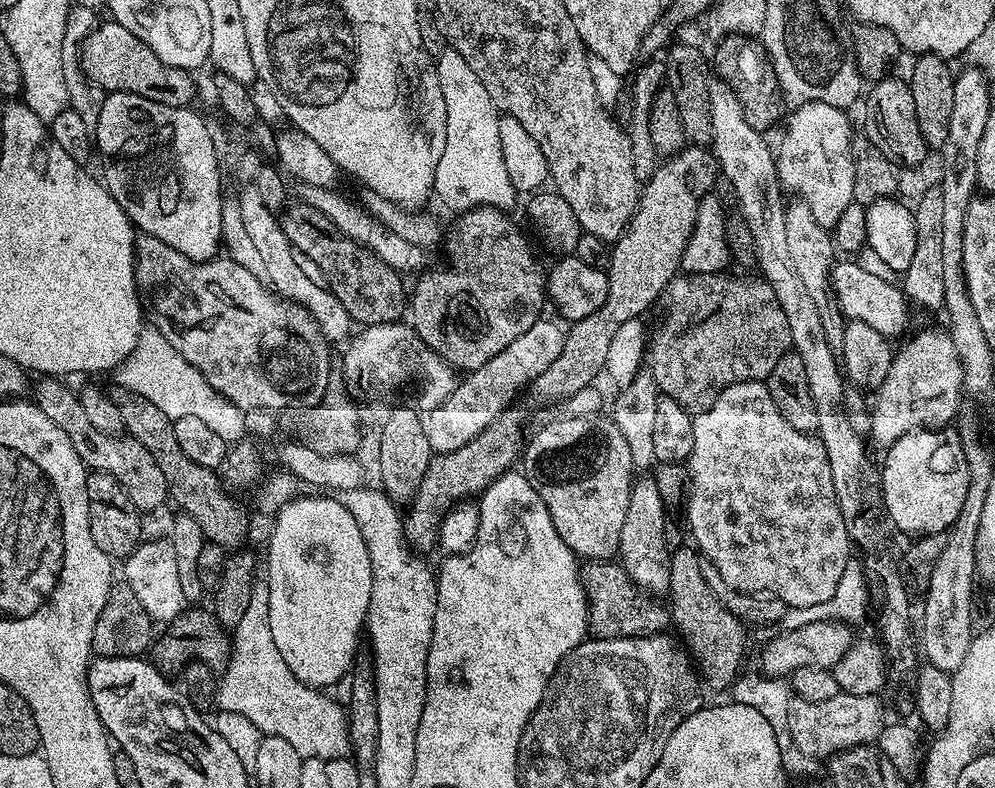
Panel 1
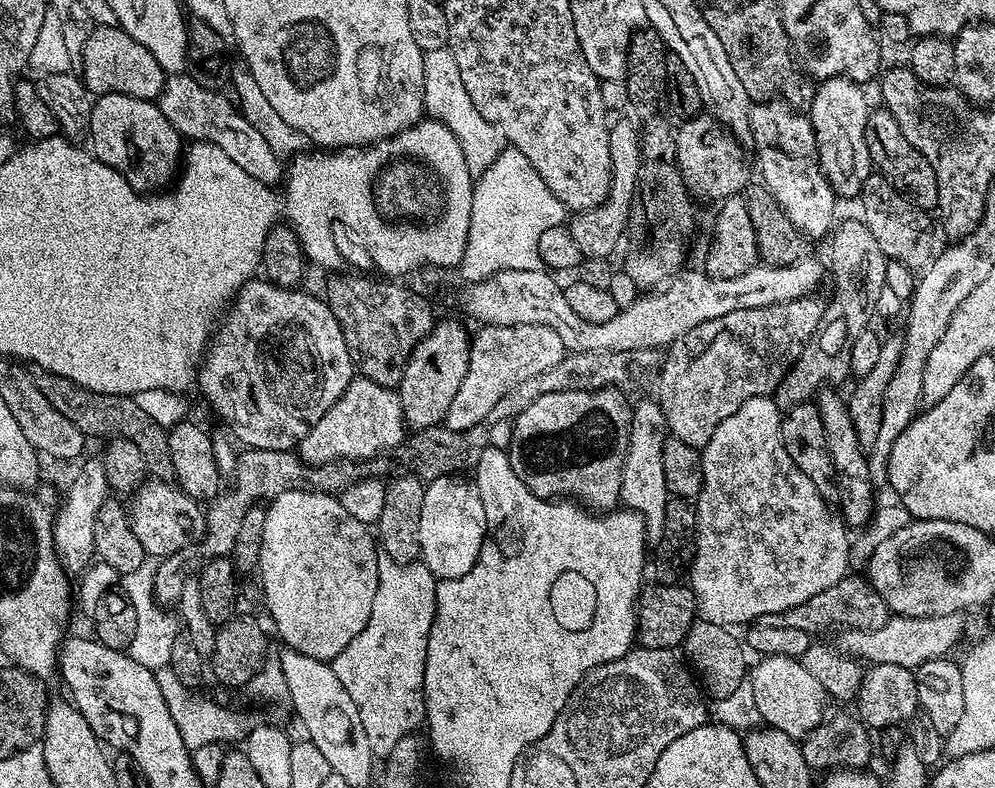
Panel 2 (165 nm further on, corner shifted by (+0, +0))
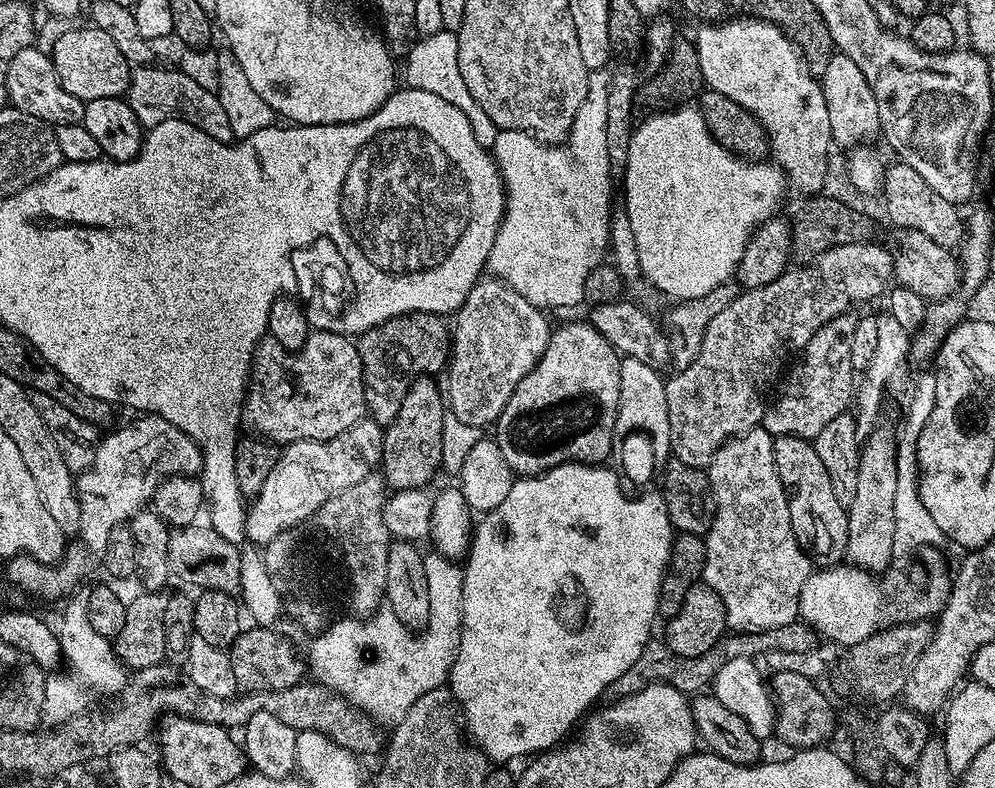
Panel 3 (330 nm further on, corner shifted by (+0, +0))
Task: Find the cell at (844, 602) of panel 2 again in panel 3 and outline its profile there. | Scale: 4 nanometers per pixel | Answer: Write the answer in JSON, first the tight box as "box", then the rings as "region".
{"box":[608,620,815,699],"region":[[[798,620],[788,623],[786,626],[772,627],[770,630],[725,633],[705,654],[690,659],[674,654],[668,644],[661,639],[653,638],[643,648],[637,662],[634,662],[634,665],[630,666],[625,674],[611,683],[608,694],[611,699],[620,699],[645,689],[648,684],[655,683],[670,684],[685,694],[696,694],[709,687],[718,670],[733,658],[750,657],[755,659],[763,657],[771,651],[804,652],[815,647],[815,644],[815,633],[807,624]]]}

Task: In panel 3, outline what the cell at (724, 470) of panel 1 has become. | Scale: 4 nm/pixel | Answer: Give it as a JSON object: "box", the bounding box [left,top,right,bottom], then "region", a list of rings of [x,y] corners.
{"box":[703,426,814,632],"region":[[[757,426],[742,436],[727,440],[714,456],[706,471],[716,503],[716,520],[704,537],[706,566],[703,583],[709,584],[726,606],[726,622],[736,632],[756,632],[794,623],[800,615],[800,595],[806,578],[812,575],[814,565],[808,553],[792,532],[788,505],[789,491],[776,469],[774,437],[764,427]]]}

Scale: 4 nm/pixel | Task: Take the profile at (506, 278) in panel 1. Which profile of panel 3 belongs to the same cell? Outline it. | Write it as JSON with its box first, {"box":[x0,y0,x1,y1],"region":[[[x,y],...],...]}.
{"box":[382,376,446,492],"region":[[[417,376],[402,398],[398,418],[384,428],[384,459],[382,475],[389,489],[401,492],[415,488],[427,489],[428,483],[442,468],[442,422],[446,411],[446,396],[432,376]]]}

